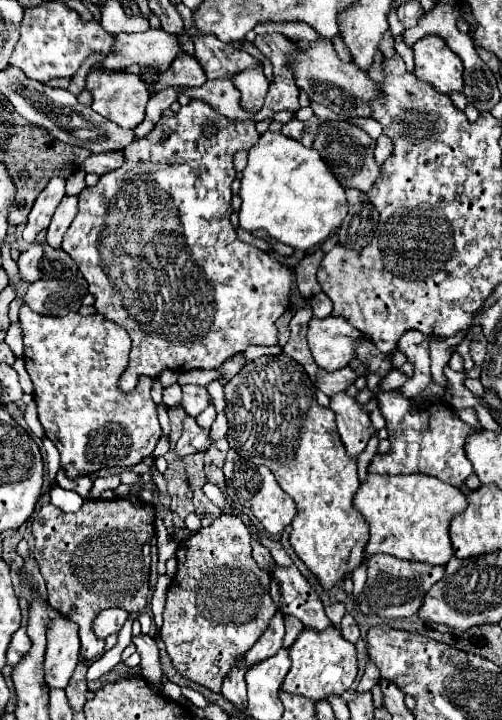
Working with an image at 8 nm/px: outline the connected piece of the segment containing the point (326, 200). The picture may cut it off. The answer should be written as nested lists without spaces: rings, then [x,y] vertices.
[[[267,130],[259,142],[249,148],[249,162],[241,176],[241,228],[267,230],[271,238],[297,250],[309,250],[321,244],[347,216],[343,186],[329,172],[319,152],[305,148],[281,132]]]

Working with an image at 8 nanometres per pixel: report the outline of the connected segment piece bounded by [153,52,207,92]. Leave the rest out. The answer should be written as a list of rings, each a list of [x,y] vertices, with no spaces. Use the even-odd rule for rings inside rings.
[[[181,52],[171,62],[171,68],[163,76],[159,76],[159,80],[153,86],[159,92],[171,86],[203,86],[205,82],[207,82],[207,76],[201,64],[195,60],[195,56]]]

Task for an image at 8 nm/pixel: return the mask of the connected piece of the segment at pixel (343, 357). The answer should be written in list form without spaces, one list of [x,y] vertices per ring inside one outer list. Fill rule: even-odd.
[[[327,316],[323,320],[309,320],[309,348],[319,368],[323,370],[339,370],[347,366],[355,358],[355,340],[359,340],[363,332],[353,328],[345,318]]]

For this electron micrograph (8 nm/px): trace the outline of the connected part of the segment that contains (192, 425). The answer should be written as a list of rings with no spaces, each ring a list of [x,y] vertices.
[[[186,415],[183,420],[183,438],[175,444],[175,454],[177,458],[185,458],[195,452],[205,452],[211,446],[209,430],[199,428],[195,418]]]

